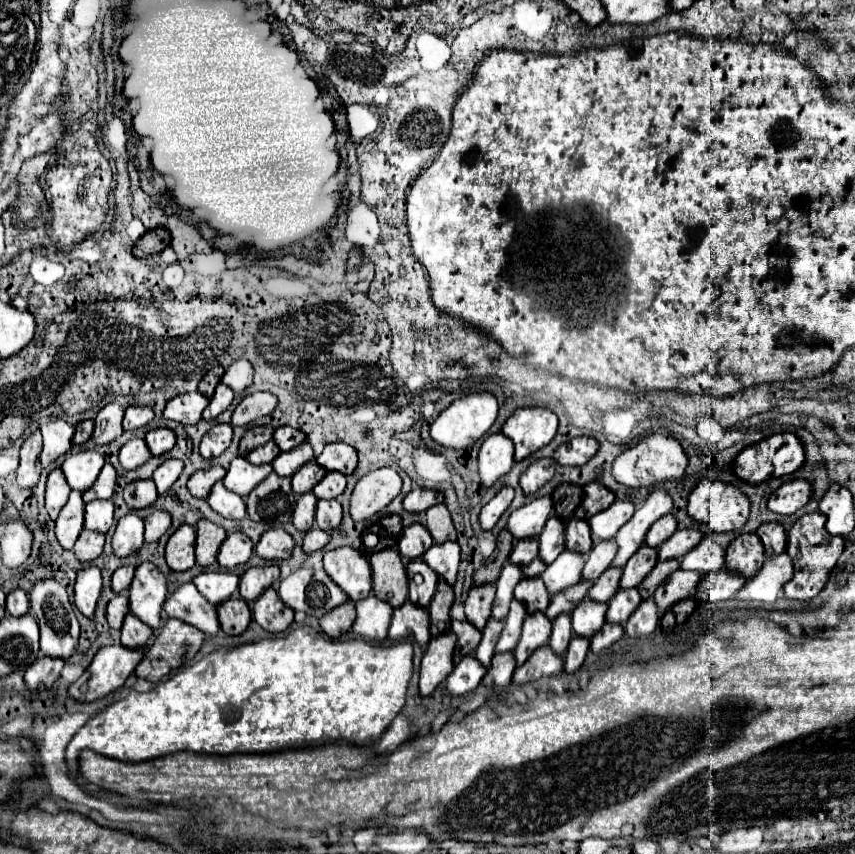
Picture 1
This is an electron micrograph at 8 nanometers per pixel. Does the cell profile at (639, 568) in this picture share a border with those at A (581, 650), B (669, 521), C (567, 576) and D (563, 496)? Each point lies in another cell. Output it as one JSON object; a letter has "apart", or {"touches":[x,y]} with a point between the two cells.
{"A":"apart","B":{"touches":[650,546]},"C":"apart","D":"apart"}

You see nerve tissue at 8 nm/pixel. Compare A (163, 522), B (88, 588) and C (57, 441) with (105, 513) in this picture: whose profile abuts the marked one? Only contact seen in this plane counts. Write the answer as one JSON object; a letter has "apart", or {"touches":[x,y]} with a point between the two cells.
{"A":"apart","B":"apart","C":"apart"}

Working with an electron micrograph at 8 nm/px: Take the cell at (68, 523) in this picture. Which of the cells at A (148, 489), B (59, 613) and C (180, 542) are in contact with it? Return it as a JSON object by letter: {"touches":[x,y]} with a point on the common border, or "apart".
{"A":"apart","B":"apart","C":"apart"}

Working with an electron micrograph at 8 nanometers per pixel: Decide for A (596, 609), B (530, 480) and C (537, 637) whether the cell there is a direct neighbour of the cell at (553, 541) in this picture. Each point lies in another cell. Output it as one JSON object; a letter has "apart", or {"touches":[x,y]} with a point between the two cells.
{"A":"apart","B":"apart","C":"apart"}

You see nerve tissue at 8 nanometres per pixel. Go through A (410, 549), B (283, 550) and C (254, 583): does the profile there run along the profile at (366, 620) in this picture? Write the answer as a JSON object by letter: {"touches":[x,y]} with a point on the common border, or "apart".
{"A":"apart","B":"apart","C":"apart"}

